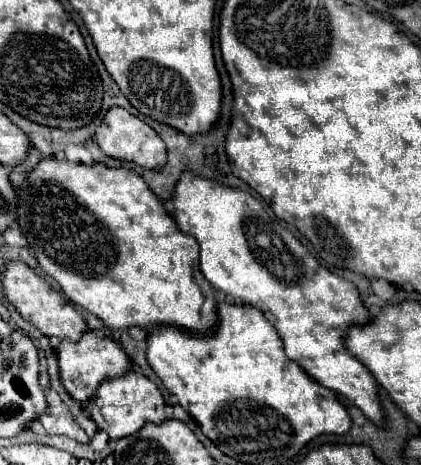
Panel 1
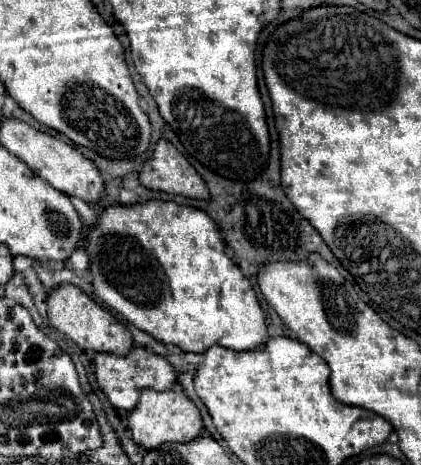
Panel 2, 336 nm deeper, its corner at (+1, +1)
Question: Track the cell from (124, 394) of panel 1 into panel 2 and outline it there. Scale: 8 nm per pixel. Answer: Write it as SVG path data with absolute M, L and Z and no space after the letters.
M145 390L141 394L139 404L135 410L129 412L129 430L133 440L145 448L157 448L167 442L191 442L193 438L199 438L203 432L203 418L199 408L185 396L183 390L167 390L167 392L155 392L155 390Z

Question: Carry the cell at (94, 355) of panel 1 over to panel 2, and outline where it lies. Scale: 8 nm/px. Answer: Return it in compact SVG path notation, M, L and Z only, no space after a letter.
M133 348L127 356L97 354L95 356L95 376L97 376L101 390L109 398L109 402L117 410L125 410L125 412L131 412L137 406L141 390L151 388L151 390L163 392L163 390L169 390L177 382L177 374L175 374L173 366L169 364L169 360L159 354L149 352L145 348Z

